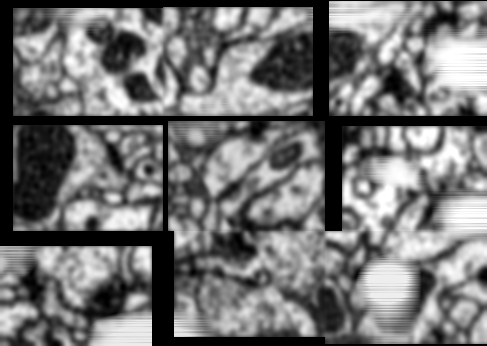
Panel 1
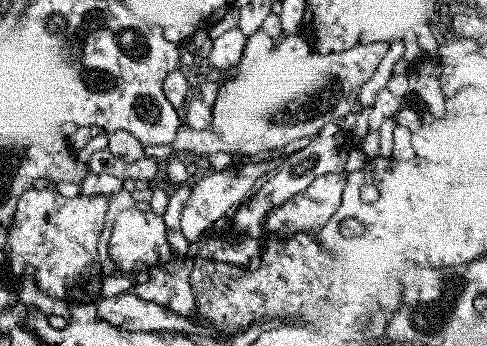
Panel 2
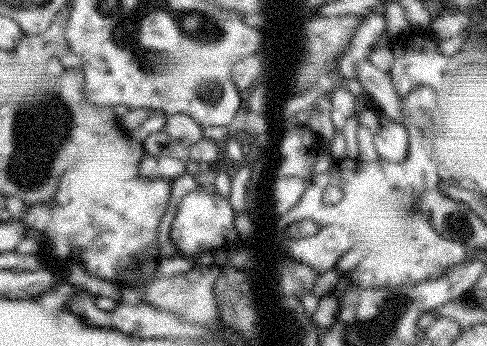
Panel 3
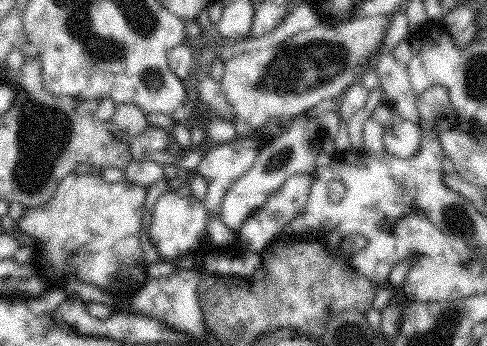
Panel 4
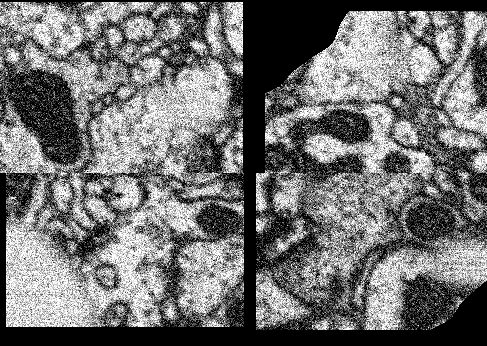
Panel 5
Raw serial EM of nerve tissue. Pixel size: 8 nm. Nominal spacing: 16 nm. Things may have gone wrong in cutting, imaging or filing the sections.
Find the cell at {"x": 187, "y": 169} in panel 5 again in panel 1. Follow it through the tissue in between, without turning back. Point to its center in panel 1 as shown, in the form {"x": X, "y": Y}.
{"x": 81, "y": 250}

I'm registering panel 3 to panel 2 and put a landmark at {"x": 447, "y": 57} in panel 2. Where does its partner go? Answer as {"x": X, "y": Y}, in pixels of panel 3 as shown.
{"x": 440, "y": 31}

